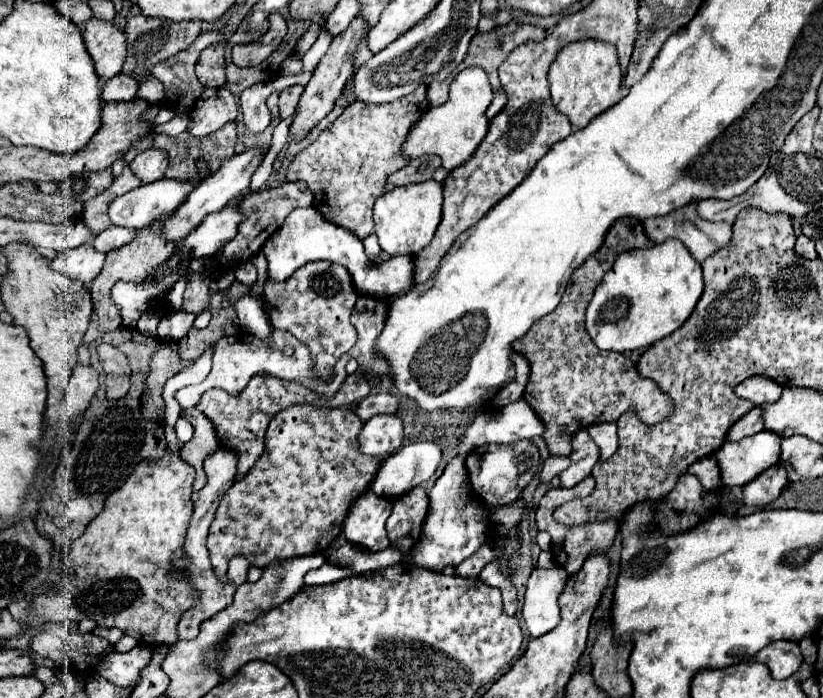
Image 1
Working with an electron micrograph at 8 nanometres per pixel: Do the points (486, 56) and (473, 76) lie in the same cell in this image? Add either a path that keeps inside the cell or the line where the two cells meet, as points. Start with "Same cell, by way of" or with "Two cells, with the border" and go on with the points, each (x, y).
Two cells, with the border (468, 67), (481, 67), (488, 74), (494, 94), (493, 101), (485, 112), (489, 120)

